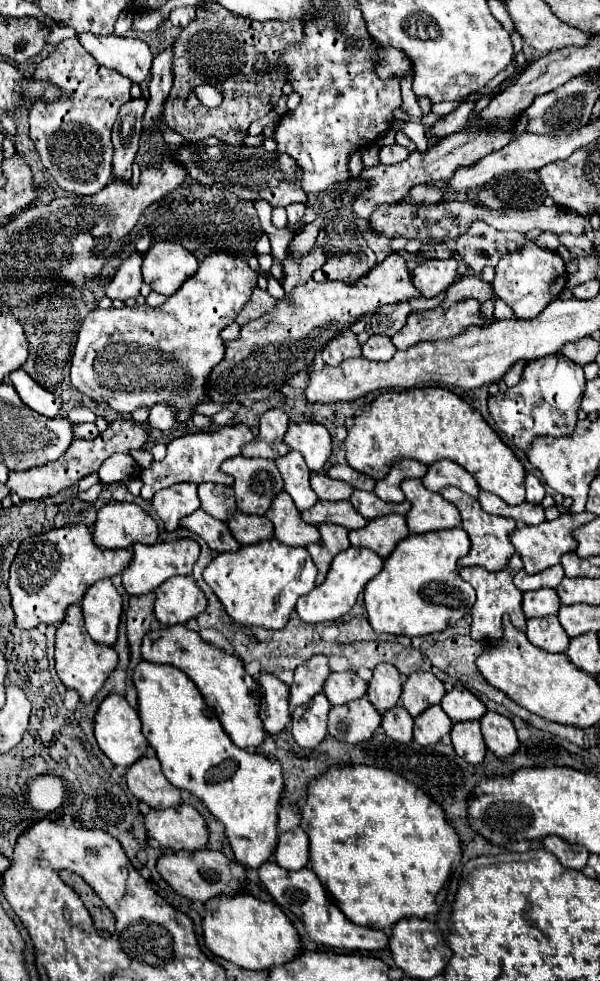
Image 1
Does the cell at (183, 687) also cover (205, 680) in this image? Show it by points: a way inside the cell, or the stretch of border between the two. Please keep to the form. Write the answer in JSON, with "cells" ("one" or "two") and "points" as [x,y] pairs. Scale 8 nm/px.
{"cells":"two","points":[[143,660],[157,664],[173,665],[184,671],[196,684],[204,701],[214,711],[224,731],[234,742],[234,745],[245,750]]}

